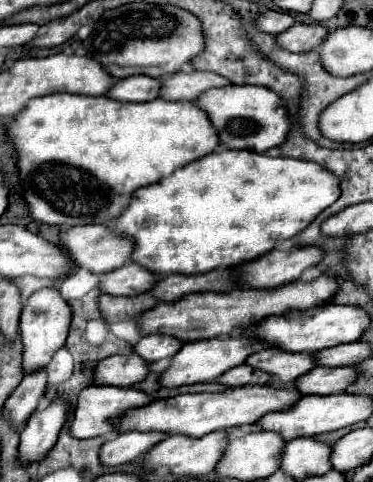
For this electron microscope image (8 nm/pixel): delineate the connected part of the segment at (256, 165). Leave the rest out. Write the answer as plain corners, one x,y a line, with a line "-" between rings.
224,149
196,159
158,183
138,189
128,209
116,219
114,231
134,239
132,261
144,265
152,273
164,277
172,273
196,275
218,267
236,267
254,261
276,247
276,243
304,231
318,213
340,197
340,185
314,161
290,157
268,157
250,149

